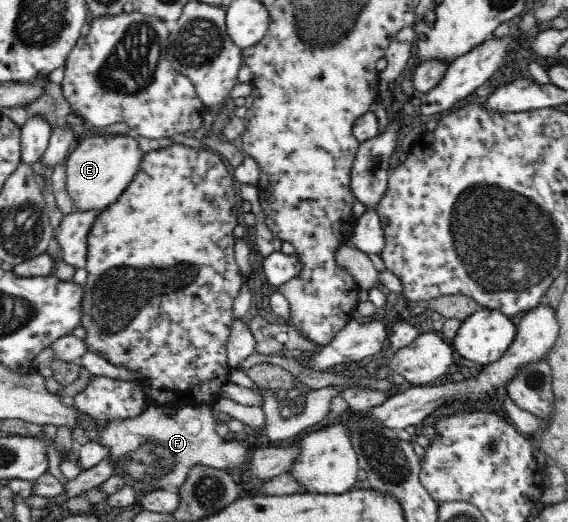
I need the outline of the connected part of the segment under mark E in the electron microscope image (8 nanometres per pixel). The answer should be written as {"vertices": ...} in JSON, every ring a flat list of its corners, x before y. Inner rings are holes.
{"vertices":[[131,134,107,137,89,135,79,139,65,161,67,163,67,192,73,201,74,211,103,211,107,205,113,205,139,173,143,157,137,141]]}

